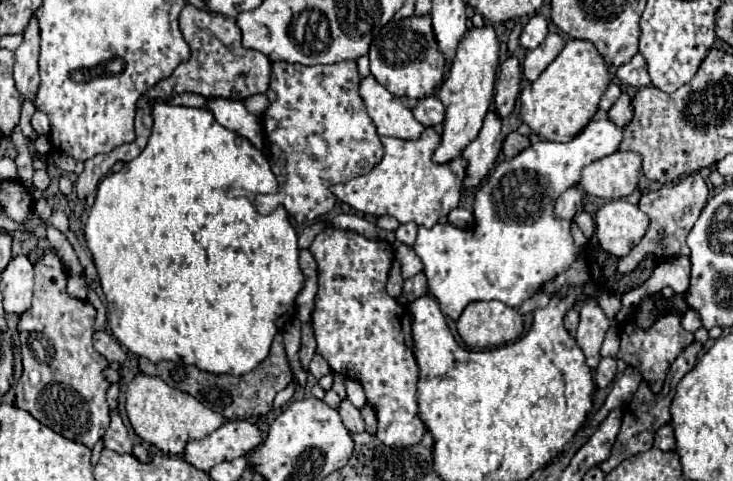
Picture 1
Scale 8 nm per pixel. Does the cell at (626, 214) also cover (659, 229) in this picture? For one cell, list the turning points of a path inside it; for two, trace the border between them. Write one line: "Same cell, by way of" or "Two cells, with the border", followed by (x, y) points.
Two cells, with the border (618, 258), (629, 255), (633, 247), (638, 245), (641, 239), (648, 233), (650, 225), (649, 216), (643, 213), (638, 205)

